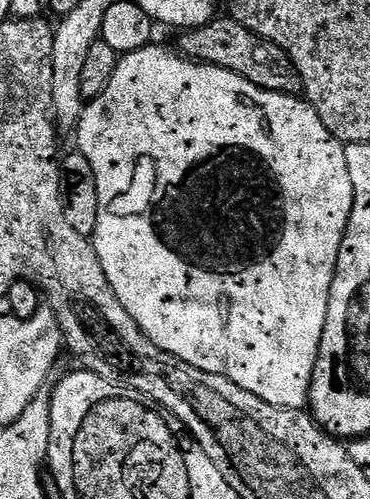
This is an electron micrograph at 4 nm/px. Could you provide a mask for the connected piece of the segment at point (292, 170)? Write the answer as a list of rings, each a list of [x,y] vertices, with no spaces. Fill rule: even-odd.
[[[146,45],[141,51],[122,54],[108,86],[101,95],[84,104],[79,120],[77,149],[89,159],[89,167],[93,167],[97,178],[97,227],[93,244],[101,267],[105,267],[105,279],[109,279],[109,287],[117,291],[121,307],[133,315],[133,323],[137,323],[139,330],[161,347],[161,351],[172,353],[201,371],[221,375],[273,407],[306,410],[313,371],[317,367],[317,351],[325,331],[325,315],[329,311],[329,291],[337,271],[337,255],[353,211],[345,148],[328,134],[325,123],[319,121],[302,96],[273,95],[256,89],[253,83],[241,79],[241,75],[233,75],[233,71],[188,61],[177,55],[174,48],[167,50],[157,45]]]

